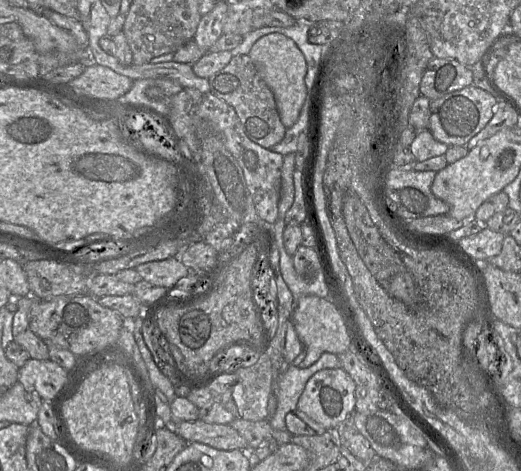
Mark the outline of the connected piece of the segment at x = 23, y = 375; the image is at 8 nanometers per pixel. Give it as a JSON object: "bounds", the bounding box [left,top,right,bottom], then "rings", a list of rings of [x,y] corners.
{"bounds":[18,358,71,401],"rings":[[[30,358],[18,369],[18,382],[28,391],[38,394],[43,401],[53,401],[64,393],[71,383],[67,371],[51,359]]]}

